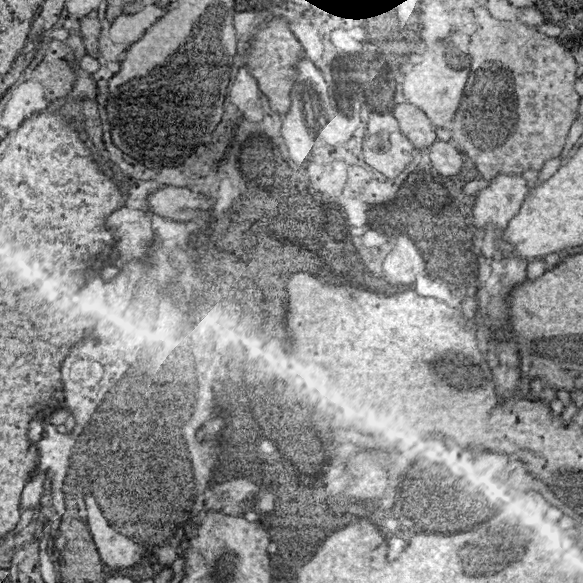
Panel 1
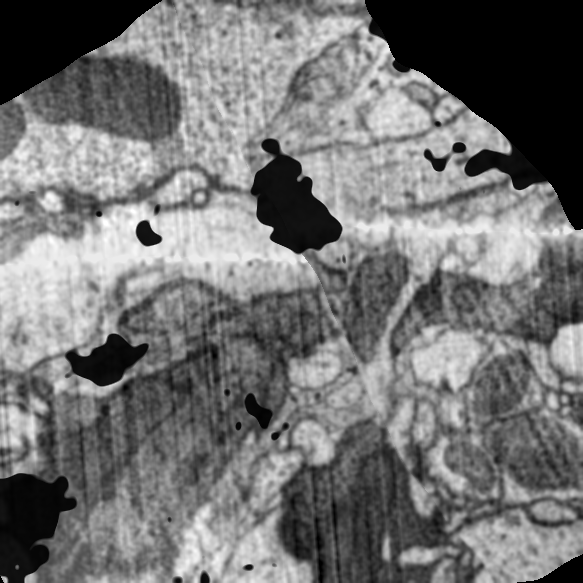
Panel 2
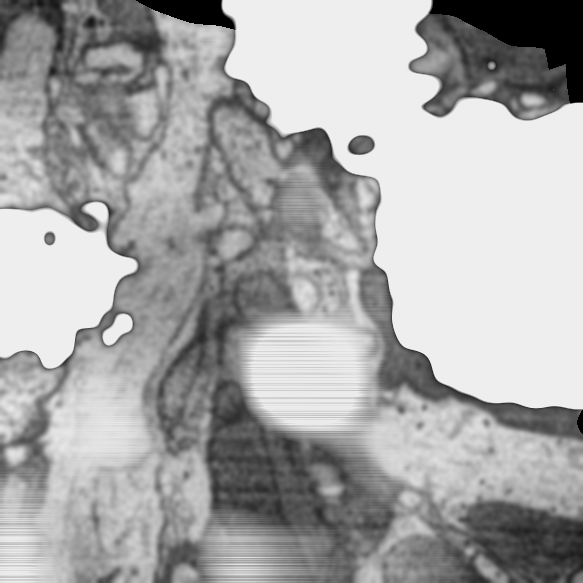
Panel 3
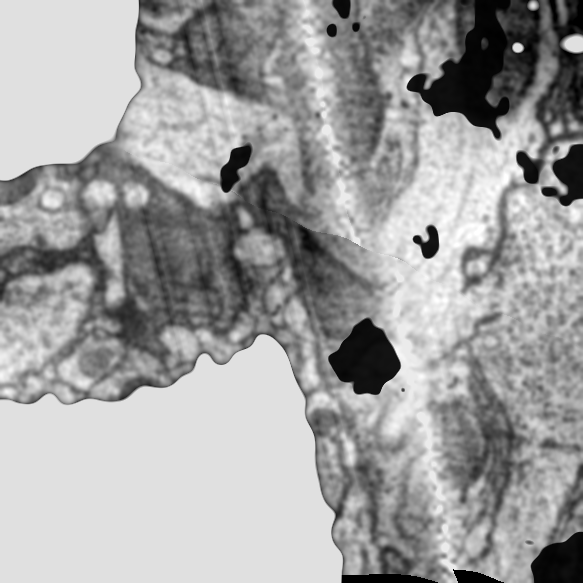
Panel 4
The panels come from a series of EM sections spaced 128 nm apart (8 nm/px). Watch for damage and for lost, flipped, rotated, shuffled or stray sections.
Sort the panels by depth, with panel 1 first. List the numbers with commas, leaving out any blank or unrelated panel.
1, 4, 3, 2

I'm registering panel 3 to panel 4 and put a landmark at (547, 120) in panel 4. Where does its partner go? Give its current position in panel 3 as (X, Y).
(21, 459)

